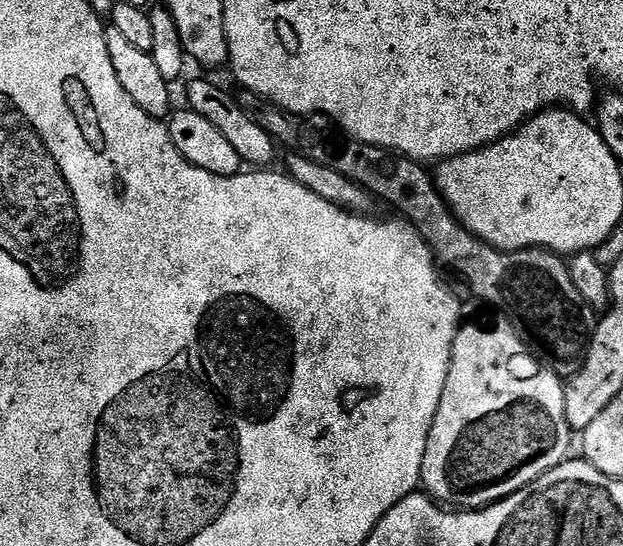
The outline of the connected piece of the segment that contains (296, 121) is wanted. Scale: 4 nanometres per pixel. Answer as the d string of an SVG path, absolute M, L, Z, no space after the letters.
M241 90L238 98L245 113L258 125L262 125L262 129L266 129L268 136L281 148L289 147L287 149L289 152L306 157L318 165L327 165L329 169L338 169L342 177L350 177L350 181L354 181L359 187L365 187L379 202L381 199L384 203L393 203L401 211L397 212L428 242L435 266L440 269L445 267L448 271L457 271L468 282L469 289L478 298L493 303L497 307L495 310L503 313L512 324L513 332L517 336L520 334L538 354L544 356L545 361L548 362L545 364L560 373L575 372L583 364L590 336L598 322L598 315L575 288L574 281L571 280L569 264L561 256L547 249L500 251L497 247L492 247L489 243L476 238L471 231L460 226L459 219L453 215L452 210L448 208L448 203L440 196L433 172L427 171L424 168L427 166L423 162L407 159L404 155L388 151L385 147L375 147L351 137L341 137L331 126L315 127L311 118L290 113L274 105L269 99L260 98L253 91Z

